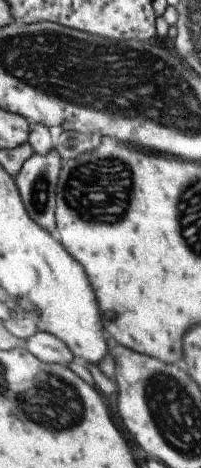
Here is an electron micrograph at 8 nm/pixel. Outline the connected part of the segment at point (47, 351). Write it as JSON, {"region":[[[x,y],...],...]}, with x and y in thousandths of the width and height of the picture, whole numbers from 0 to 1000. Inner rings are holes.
{"region":[[[229,709],[159,712],[159,720],[119,729],[114,744],[159,754],[179,767],[244,778],[328,780],[358,767],[338,741],[318,741],[308,729],[289,729],[269,716]]]}

